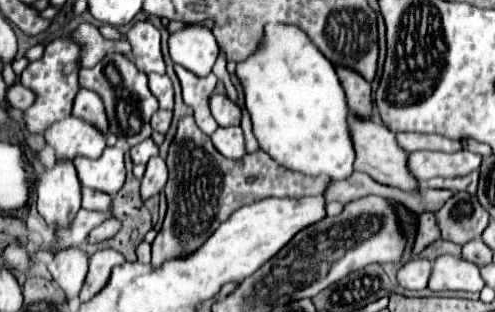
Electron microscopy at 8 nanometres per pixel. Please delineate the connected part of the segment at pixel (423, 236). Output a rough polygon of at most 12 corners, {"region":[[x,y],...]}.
{"region":[[435,214],[419,216],[413,256],[439,238]]}

